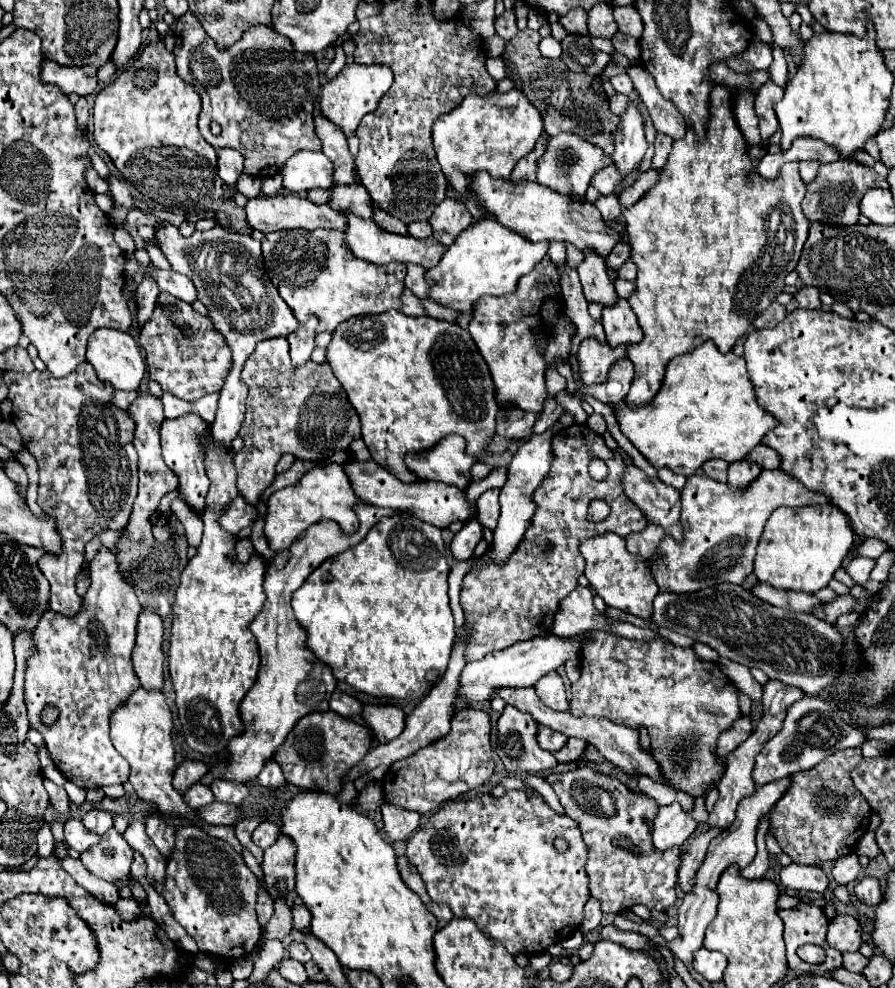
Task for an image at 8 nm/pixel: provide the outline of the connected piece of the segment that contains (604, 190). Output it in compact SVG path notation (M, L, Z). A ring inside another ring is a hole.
M606 166L598 170L598 174L594 174L590 186L594 186L600 194L612 194L614 182L618 182L618 174L614 174L614 166Z

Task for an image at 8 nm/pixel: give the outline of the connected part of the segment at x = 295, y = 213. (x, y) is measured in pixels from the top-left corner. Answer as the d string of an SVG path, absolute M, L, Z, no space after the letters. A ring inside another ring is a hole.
M276 194L276 196L264 196L264 198L252 198L246 204L246 220L254 230L260 230L264 234L268 232L278 232L278 230L294 230L294 228L336 228L336 230L346 230L348 222L346 218L332 210L328 204L314 204L308 198L302 198L298 194Z

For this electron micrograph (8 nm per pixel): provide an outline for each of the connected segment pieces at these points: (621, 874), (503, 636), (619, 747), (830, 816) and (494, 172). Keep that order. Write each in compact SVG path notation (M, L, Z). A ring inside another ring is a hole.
M592 768L548 774L546 782L554 788L564 812L578 822L588 846L586 872L590 874L590 894L602 902L602 912L620 914L634 904L664 912L676 902L678 850L656 852L650 846L650 830L658 804L652 798L630 792L612 776Z
M572 424L552 442L554 462L550 474L542 486L534 492L536 514L510 562L506 566L486 566L486 570L472 570L464 576L460 604L466 614L474 614L474 642L470 642L470 662L484 658L488 652L502 650L514 642L542 636L552 632L554 614L560 600L578 586L578 578L584 574L584 558L578 550L582 540L598 536L602 532L614 532L628 536L648 526L646 514L626 498L622 490L624 460L620 452L610 450L602 436L590 430L586 424ZM590 458L602 458L608 466L608 476L596 482L588 474ZM590 500L606 500L612 508L610 516L598 524L586 520Z
M500 688L500 690L496 690L496 692L490 696L490 700L492 700L492 698L502 698L506 704L516 706L518 710L526 710L526 712L528 712L530 716L534 716L534 720L540 722L542 726L548 726L548 728L552 728L552 730L556 730L556 732L562 732L562 734L570 736L570 738L584 738L588 744L596 746L606 760L610 760L614 766L622 768L622 770L624 770L626 774L630 774L630 776L634 776L634 774L638 774L638 776L650 776L650 778L654 778L654 780L660 780L662 784L668 784L668 782L664 780L664 774L662 774L658 762L654 762L652 754L640 746L638 730L626 728L626 726L622 726L622 724L614 724L614 722L604 720L604 718L586 718L586 716L576 718L576 716L572 716L572 714L568 714L568 712L554 712L554 710L550 710L548 706L544 706L544 704L540 702L540 698L534 694L534 688Z
M860 748L842 750L842 754L832 754L814 770L790 776L788 790L770 812L770 832L796 864L818 866L826 860L836 860L842 854L850 854L858 836L866 832L870 824L870 806L866 806L866 798L862 798L862 794L858 794L850 782L850 770L860 760ZM828 800L836 800L836 804L828 806Z
M492 92L486 96L470 94L456 110L444 114L434 124L432 142L448 184L456 196L462 198L464 188L478 170L486 170L492 178L510 178L516 162L534 148L542 130L544 126L538 108L532 106L522 92Z

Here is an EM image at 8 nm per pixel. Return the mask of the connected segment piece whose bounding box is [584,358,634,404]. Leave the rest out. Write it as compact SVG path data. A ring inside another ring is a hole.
M622 358L622 360L614 362L614 366L610 368L610 374L604 382L596 384L596 388L590 388L592 392L586 390L584 394L590 394L604 404L618 404L628 394L632 378L634 378L634 366L628 358Z

